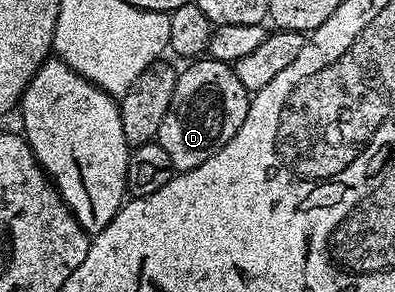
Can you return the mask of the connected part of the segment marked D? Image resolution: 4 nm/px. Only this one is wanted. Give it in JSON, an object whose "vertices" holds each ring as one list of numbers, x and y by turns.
{"vertices":[[200,57,188,62,187,67,178,72,179,80,173,89,173,101,169,101,169,109,165,113,165,121,161,121,161,129,157,142,163,146,165,153,169,153,169,161,173,161,176,172,192,171,200,167,213,153,217,153,241,129,241,121,245,121,245,113,249,102,249,93,241,81,237,81,234,66,222,63,210,57]]}

